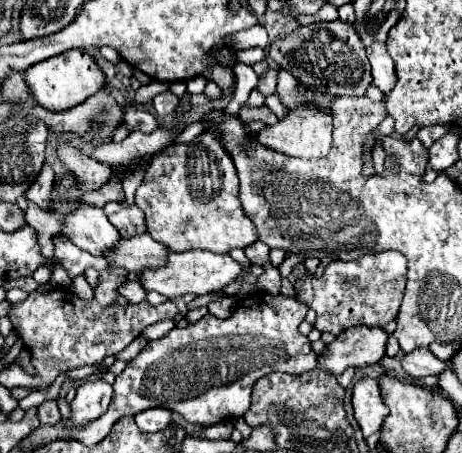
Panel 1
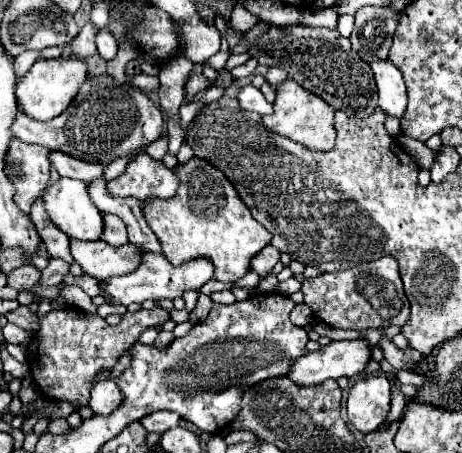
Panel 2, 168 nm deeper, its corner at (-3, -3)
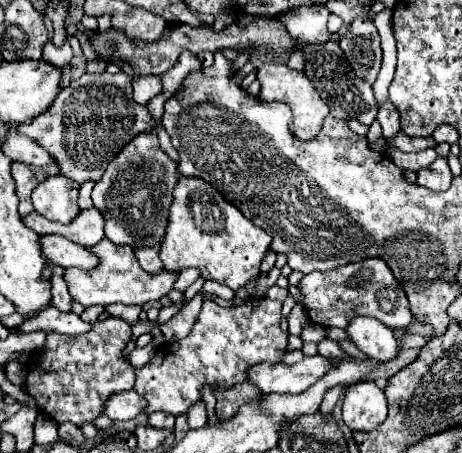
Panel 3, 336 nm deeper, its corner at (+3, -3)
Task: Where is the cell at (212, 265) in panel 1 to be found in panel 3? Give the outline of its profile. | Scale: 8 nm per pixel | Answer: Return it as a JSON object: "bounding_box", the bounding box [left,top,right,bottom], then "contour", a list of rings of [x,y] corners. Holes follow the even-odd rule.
{"bounding_box":[64,238,176,308],"contour":[[[108,238],[100,240],[100,244],[88,248],[96,258],[98,266],[92,270],[80,270],[80,268],[66,268],[64,270],[64,280],[68,284],[68,292],[74,302],[80,302],[84,308],[92,304],[108,306],[108,304],[146,304],[152,300],[160,300],[166,296],[174,282],[176,282],[176,272],[162,270],[160,274],[148,274],[146,270],[140,268],[134,250],[130,246],[116,246]]]}

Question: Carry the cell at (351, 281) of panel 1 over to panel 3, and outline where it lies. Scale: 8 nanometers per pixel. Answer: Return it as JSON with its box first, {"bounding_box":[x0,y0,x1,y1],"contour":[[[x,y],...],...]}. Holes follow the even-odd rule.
{"bounding_box":[298,258,414,328],"contour":[[[380,258],[352,262],[328,272],[310,272],[300,280],[298,288],[302,290],[302,306],[306,308],[310,320],[324,328],[344,328],[358,314],[376,318],[388,328],[408,326],[414,318],[406,292],[400,288],[386,262]]]}

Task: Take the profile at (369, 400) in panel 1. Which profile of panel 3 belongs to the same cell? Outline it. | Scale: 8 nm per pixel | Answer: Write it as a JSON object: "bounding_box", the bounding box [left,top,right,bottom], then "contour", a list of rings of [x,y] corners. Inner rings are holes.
{"bounding_box":[342,380,386,430],"contour":[[[372,380],[350,384],[344,392],[342,416],[350,430],[374,430],[386,418],[384,392]]]}

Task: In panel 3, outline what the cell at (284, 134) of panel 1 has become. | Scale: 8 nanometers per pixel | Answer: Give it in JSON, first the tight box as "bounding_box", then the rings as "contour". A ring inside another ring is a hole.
{"bounding_box":[258,62,330,140],"contour":[[[268,62],[262,68],[258,68],[258,80],[262,84],[262,90],[258,96],[260,100],[266,100],[266,102],[278,100],[278,102],[284,102],[290,106],[292,116],[294,116],[294,120],[292,120],[294,136],[298,136],[300,140],[312,140],[320,132],[320,126],[330,110],[328,110],[326,102],[320,98],[312,80],[308,80],[308,76],[304,76],[304,72],[292,70],[282,62]]]}

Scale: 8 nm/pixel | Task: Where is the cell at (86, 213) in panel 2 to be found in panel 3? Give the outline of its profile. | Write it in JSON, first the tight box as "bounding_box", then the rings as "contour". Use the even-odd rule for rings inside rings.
{"bounding_box":[32,174,80,224],"contour":[[[62,174],[48,176],[32,192],[32,202],[36,212],[48,218],[50,222],[60,222],[60,224],[72,222],[80,212],[76,204],[78,188],[80,184],[68,180]]]}

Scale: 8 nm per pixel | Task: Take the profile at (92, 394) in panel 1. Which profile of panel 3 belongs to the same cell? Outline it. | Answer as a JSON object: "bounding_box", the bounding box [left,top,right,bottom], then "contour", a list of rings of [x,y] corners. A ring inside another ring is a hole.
{"bounding_box":[104,390,146,420],"contour":[[[124,390],[118,394],[112,394],[106,402],[106,410],[104,414],[110,416],[112,420],[134,420],[144,408],[146,408],[146,400],[136,394],[134,390]]]}

